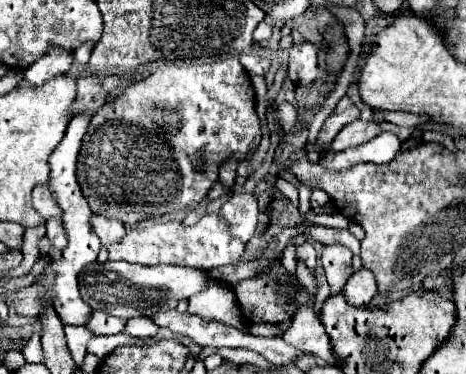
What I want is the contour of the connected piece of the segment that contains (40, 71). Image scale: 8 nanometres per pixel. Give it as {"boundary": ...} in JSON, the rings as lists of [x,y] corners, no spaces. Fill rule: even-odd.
{"boundary":[[[51,48],[41,60],[25,70],[25,78],[31,86],[41,86],[57,74],[67,74],[73,64],[73,50]]]}

